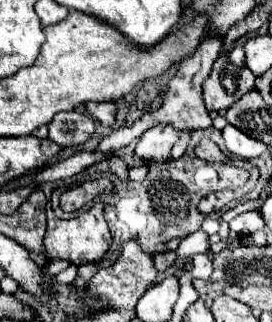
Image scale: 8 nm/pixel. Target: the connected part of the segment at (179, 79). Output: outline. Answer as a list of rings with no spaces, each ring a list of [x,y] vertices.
[[[206,33],[206,37],[202,37],[202,41],[198,43],[198,49],[190,55],[190,57],[182,57],[182,61],[178,61],[178,73],[176,77],[166,85],[166,89],[162,91],[162,105],[158,109],[154,109],[152,113],[146,113],[142,115],[136,123],[132,123],[130,127],[118,127],[114,129],[110,135],[106,135],[102,141],[100,141],[100,147],[98,151],[118,151],[118,149],[124,149],[126,145],[134,143],[136,139],[140,139],[140,135],[156,125],[172,125],[174,129],[206,129],[212,125],[212,119],[208,115],[208,109],[204,107],[204,101],[202,101],[202,83],[204,79],[210,75],[212,71],[212,65],[214,61],[218,59],[220,55],[220,49],[222,49],[222,37],[210,37],[210,33]]]

